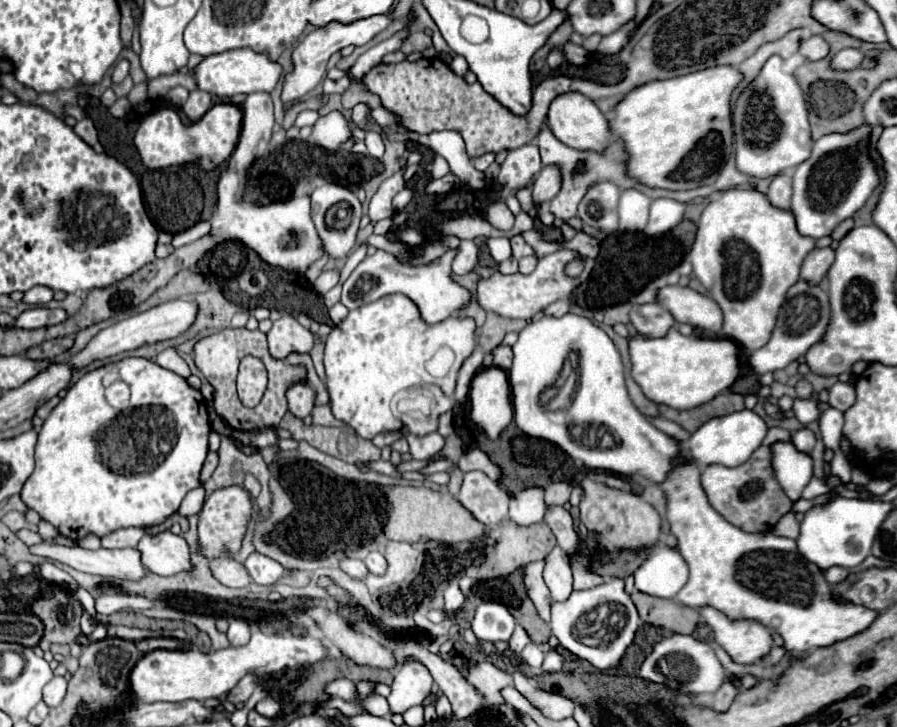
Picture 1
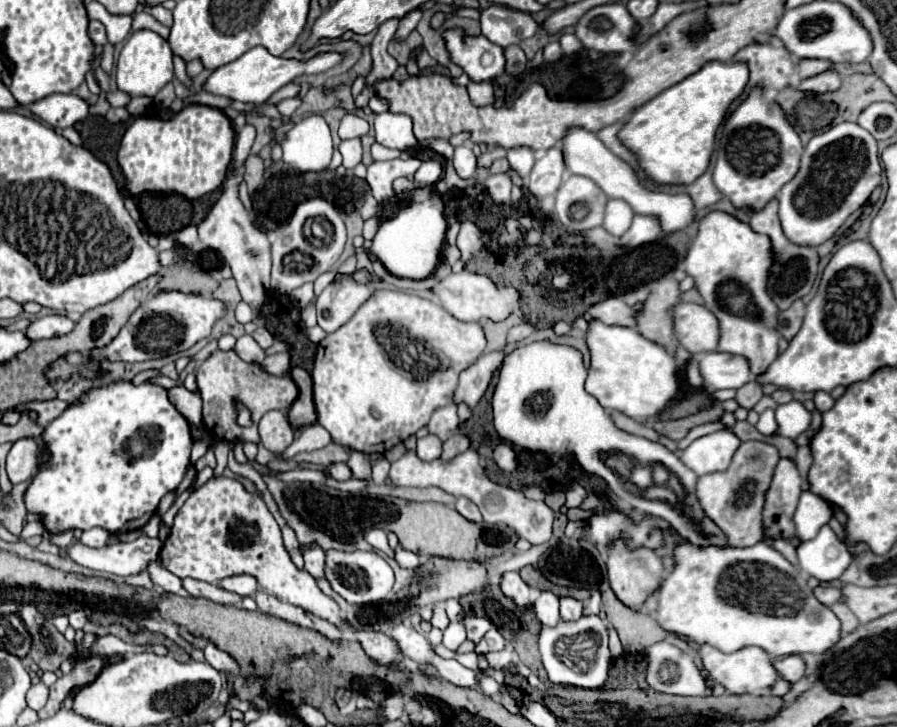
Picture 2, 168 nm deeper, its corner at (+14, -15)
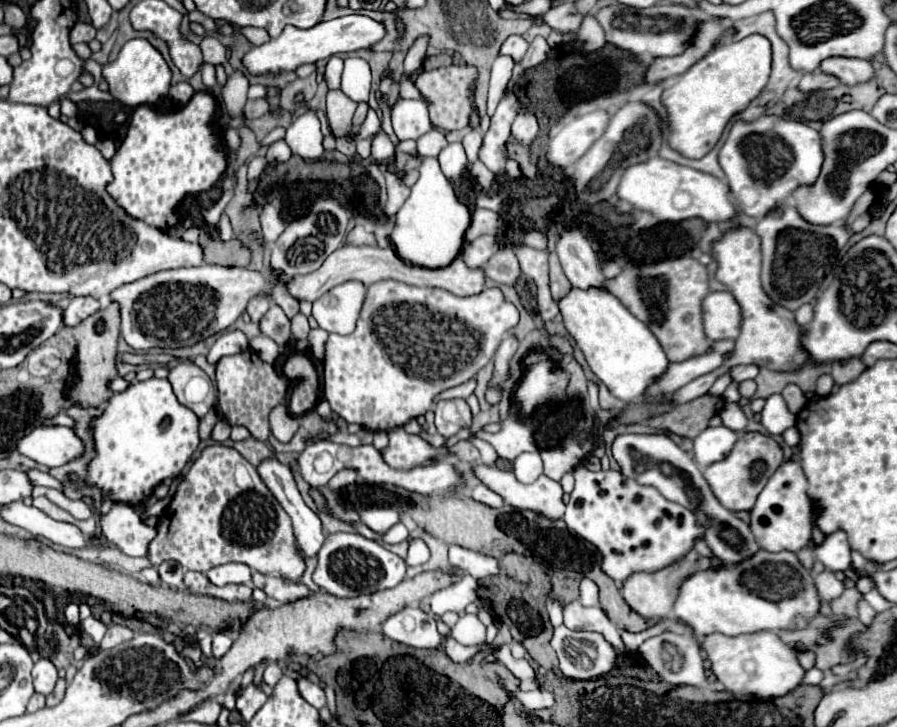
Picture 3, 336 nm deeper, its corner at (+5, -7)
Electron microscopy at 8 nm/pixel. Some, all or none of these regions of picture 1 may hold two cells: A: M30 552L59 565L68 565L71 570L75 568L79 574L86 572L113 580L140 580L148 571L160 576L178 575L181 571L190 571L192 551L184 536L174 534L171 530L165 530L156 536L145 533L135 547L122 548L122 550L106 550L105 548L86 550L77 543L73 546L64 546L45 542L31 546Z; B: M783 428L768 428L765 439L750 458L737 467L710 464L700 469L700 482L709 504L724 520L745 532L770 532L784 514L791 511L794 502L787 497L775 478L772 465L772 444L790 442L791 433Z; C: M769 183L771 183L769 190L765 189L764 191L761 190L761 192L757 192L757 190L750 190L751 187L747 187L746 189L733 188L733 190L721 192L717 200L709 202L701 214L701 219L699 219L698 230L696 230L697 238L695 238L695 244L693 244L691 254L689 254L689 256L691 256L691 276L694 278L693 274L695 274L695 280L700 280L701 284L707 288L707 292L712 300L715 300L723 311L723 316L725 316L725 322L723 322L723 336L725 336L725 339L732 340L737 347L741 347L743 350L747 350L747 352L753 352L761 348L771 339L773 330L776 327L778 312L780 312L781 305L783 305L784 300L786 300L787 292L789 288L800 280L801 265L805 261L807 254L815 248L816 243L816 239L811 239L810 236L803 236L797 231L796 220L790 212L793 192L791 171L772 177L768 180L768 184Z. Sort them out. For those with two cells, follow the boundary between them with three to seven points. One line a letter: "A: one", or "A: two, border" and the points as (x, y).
A: two, border (135, 547), (140, 554), (140, 562), (148, 570)
B: one
C: two, border (764, 191), (766, 198), (773, 205), (789, 210)

